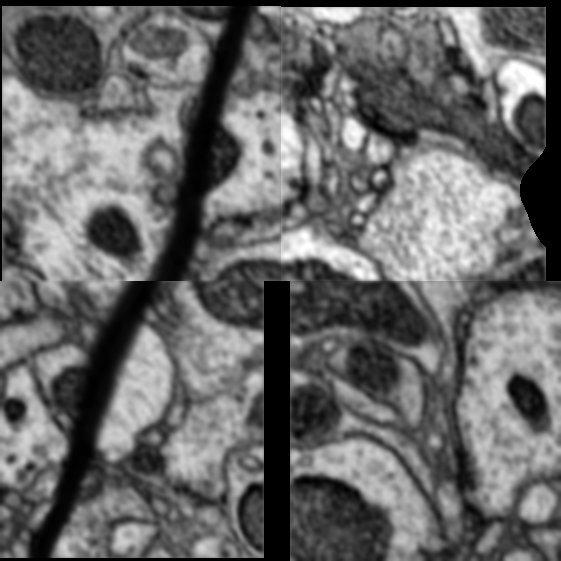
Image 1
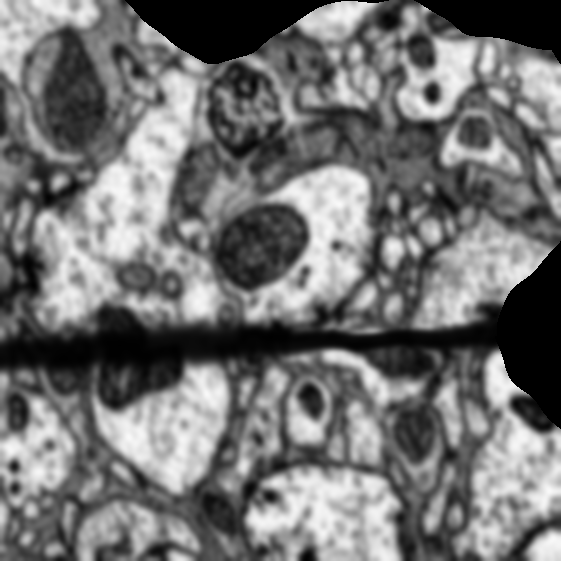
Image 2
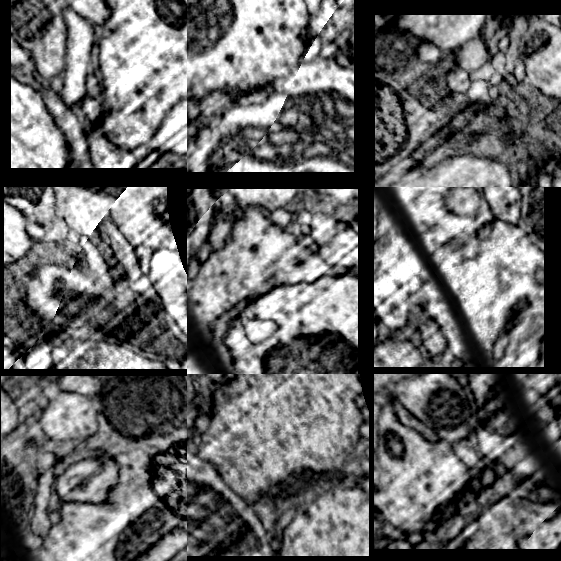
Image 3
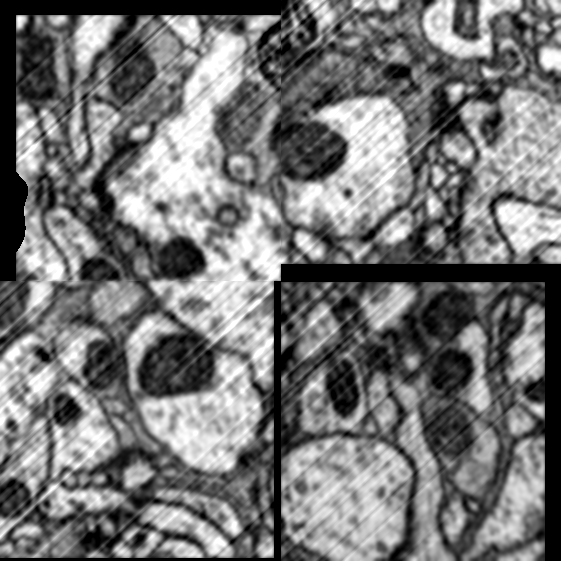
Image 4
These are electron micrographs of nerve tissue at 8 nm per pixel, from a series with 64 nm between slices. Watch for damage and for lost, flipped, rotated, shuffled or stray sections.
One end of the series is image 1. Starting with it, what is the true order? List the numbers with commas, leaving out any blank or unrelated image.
1, 3, 2, 4

